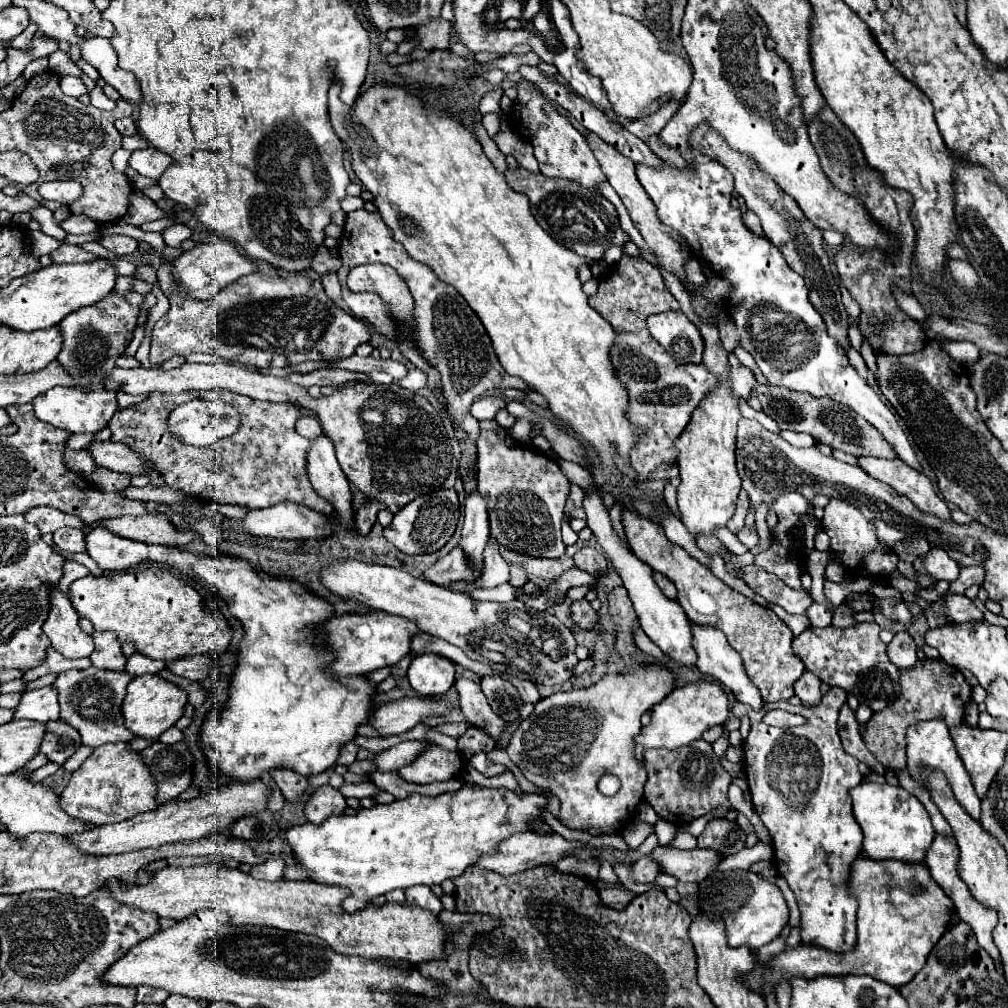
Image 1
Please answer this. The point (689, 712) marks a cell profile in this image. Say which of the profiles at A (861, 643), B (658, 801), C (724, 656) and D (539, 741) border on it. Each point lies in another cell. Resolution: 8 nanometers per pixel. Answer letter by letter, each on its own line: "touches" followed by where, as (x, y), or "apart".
A: apart
B: touches (672, 750)
C: touches (719, 684)
D: touches (662, 699)

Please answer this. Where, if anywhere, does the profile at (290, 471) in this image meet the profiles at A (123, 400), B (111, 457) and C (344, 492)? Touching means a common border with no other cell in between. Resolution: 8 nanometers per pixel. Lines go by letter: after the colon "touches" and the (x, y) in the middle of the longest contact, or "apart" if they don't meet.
A: touches (133, 404)
B: touches (134, 451)
C: touches (311, 482)

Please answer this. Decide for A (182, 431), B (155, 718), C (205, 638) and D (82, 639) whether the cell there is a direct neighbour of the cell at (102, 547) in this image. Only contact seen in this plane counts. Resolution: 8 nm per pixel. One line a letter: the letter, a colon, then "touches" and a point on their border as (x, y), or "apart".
A: apart
B: apart
C: touches (117, 571)
D: apart

